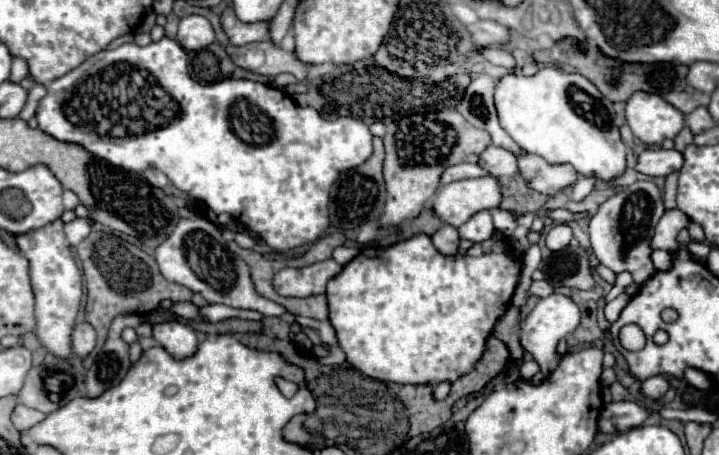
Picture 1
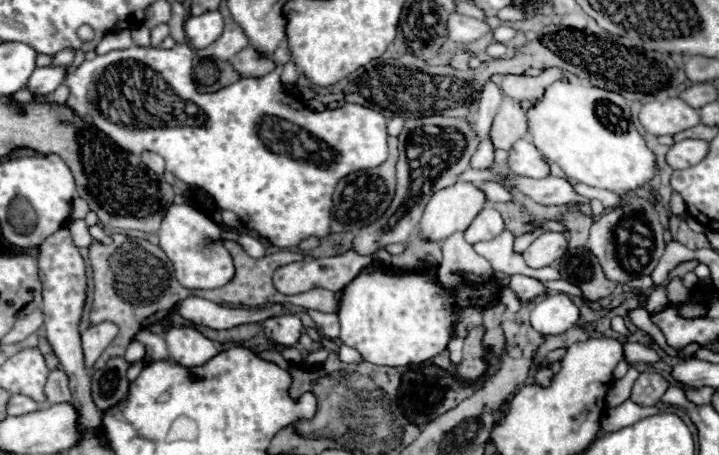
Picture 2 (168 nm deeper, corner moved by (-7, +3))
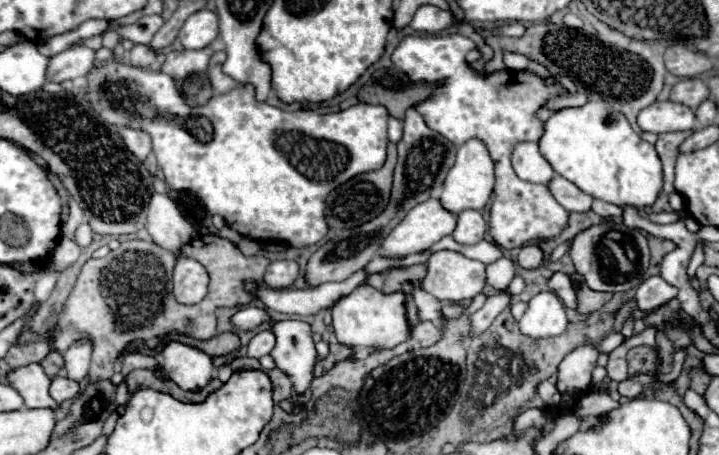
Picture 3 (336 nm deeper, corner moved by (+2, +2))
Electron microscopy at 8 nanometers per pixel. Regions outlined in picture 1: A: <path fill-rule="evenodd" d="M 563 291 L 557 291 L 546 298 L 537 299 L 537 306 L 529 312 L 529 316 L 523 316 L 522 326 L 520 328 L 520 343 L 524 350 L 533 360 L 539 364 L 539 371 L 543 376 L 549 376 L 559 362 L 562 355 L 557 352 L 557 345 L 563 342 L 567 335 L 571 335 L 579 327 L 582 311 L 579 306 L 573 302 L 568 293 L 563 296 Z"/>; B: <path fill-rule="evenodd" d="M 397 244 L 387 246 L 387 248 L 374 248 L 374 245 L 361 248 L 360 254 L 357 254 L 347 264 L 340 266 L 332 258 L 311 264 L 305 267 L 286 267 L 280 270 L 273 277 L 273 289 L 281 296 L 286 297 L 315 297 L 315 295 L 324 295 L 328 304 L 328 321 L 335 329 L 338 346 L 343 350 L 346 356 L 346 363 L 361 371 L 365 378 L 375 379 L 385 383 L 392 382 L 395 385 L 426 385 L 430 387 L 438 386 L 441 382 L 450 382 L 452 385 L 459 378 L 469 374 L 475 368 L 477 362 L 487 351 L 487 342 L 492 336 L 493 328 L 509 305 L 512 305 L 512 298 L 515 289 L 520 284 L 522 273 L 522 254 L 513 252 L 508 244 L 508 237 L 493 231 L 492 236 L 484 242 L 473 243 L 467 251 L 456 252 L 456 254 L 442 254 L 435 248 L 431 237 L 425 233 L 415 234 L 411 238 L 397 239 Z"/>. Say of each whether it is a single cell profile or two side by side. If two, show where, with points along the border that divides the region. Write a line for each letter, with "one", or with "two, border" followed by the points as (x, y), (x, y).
A: one
B: two, border (342, 266), (327, 282), (325, 295)

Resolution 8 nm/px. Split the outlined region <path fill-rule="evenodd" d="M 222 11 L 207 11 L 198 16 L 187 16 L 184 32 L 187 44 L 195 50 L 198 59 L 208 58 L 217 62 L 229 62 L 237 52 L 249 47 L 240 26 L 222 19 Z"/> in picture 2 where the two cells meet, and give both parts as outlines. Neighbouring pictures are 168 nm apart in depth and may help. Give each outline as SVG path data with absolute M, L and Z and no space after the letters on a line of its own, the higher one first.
M207 11L198 16L187 16L184 32L187 44L193 50L204 49L214 43L220 36L226 24L226 17L222 19L222 11Z
M226 21L222 36L209 47L195 50L195 57L198 59L208 58L217 62L229 62L237 52L249 47L248 39L245 38L240 26L233 21Z

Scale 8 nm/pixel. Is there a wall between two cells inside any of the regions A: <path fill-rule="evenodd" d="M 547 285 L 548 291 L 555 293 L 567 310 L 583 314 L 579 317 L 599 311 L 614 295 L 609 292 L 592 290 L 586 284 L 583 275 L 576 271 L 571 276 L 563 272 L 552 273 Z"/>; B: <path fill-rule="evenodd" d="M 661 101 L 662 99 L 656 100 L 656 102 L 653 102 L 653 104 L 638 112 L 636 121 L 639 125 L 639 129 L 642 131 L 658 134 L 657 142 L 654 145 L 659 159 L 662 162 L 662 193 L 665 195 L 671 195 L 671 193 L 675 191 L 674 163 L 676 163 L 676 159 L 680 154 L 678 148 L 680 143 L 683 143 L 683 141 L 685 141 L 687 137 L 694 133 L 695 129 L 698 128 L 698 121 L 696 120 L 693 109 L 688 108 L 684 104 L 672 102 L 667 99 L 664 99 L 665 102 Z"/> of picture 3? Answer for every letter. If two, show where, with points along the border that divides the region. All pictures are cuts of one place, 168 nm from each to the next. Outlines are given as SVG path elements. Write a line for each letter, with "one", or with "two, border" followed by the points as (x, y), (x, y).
A: two, border (570, 276), (571, 286), (576, 299), (574, 311)
B: two, border (694, 130), (692, 128), (689, 130), (668, 131), (658, 135)

